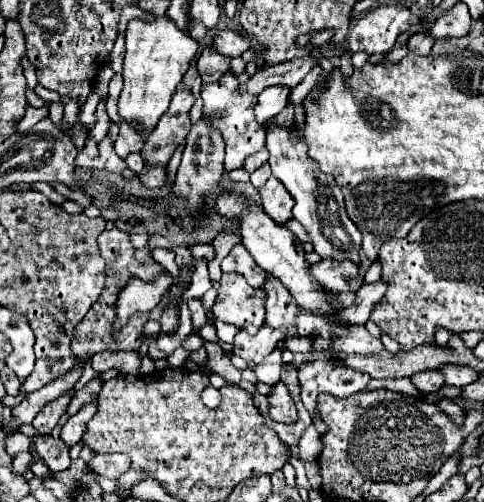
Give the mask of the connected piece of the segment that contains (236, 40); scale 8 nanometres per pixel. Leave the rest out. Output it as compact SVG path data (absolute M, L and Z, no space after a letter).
M220 31L214 35L214 47L226 57L240 57L244 51L250 49L250 41L236 31Z

